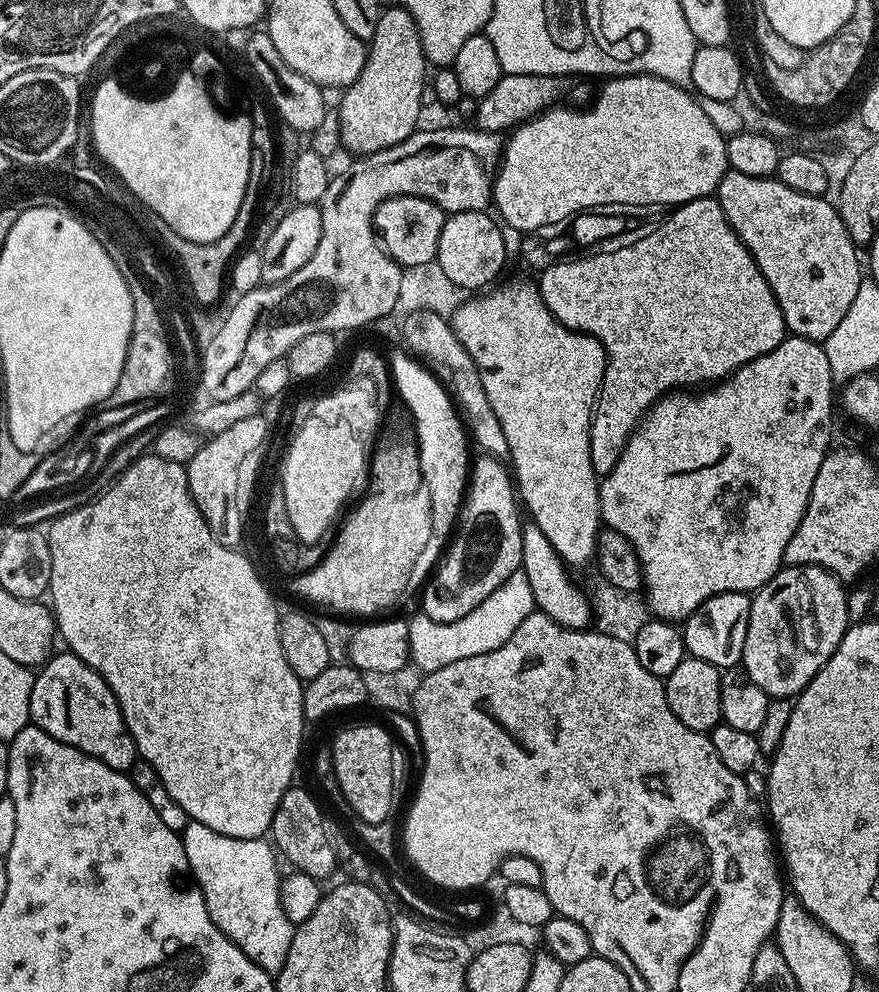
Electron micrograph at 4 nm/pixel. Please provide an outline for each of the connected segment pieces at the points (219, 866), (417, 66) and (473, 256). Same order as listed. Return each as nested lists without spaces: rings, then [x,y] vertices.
[[[189,820],[182,833],[188,871],[202,890],[206,910],[226,934],[263,972],[275,974],[282,970],[294,925],[288,921],[280,905],[282,872],[276,869],[277,853],[267,839],[230,838]]]
[[[385,7],[367,45],[362,74],[341,95],[344,97],[338,105],[340,144],[363,158],[410,138],[419,125],[416,123],[420,120],[429,76],[430,65],[424,59],[422,38],[414,18],[405,8]]]
[[[487,211],[453,212],[442,226],[435,261],[443,273],[461,290],[487,289],[493,283],[491,280],[504,268],[504,259],[508,256],[508,248],[504,245],[505,229],[488,215]]]

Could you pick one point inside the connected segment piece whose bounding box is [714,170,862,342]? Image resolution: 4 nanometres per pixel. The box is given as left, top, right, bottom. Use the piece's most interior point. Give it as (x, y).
(799, 241)

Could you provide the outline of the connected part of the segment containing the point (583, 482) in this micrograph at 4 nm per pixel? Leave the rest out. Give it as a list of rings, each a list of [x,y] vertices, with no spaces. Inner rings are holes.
[[[512,280],[509,284],[502,285],[501,288],[495,288],[485,291],[483,294],[473,295],[476,296],[473,300],[468,298],[458,305],[450,317],[452,330],[458,338],[458,342],[462,342],[462,346],[466,348],[466,354],[470,354],[470,358],[480,367],[480,377],[482,386],[486,390],[486,398],[490,398],[490,406],[494,406],[494,414],[498,414],[498,422],[502,422],[502,434],[506,434],[507,459],[512,460],[514,484],[518,489],[518,496],[523,507],[526,512],[526,507],[528,507],[528,512],[532,515],[531,523],[535,527],[541,528],[546,534],[546,538],[550,538],[550,546],[554,546],[554,550],[558,550],[558,554],[565,564],[573,569],[580,568],[583,564],[591,565],[596,554],[596,535],[601,530],[602,521],[600,519],[600,480],[590,462],[590,434],[588,431],[592,425],[592,410],[596,406],[596,397],[600,394],[600,384],[604,381],[604,367],[608,365],[608,357],[604,355],[604,347],[593,336],[588,336],[584,332],[573,332],[564,324],[559,324],[545,306],[544,299],[540,297],[540,289],[533,281],[531,284],[528,280]]]

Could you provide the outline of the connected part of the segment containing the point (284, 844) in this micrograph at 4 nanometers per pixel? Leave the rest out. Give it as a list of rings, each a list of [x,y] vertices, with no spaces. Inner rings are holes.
[[[293,786],[287,788],[278,802],[278,810],[272,819],[270,840],[275,851],[292,863],[295,871],[306,874],[310,878],[324,882],[331,873],[335,873],[336,862],[334,850],[327,836],[326,819],[320,804],[304,788]]]

